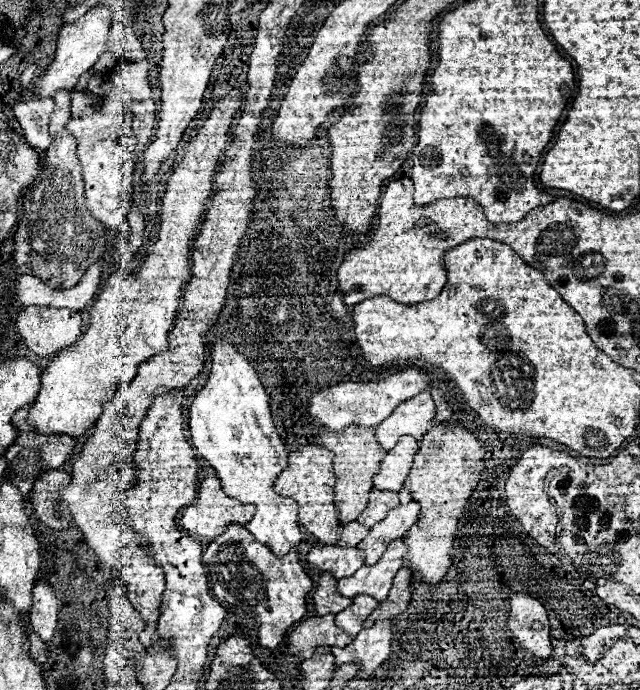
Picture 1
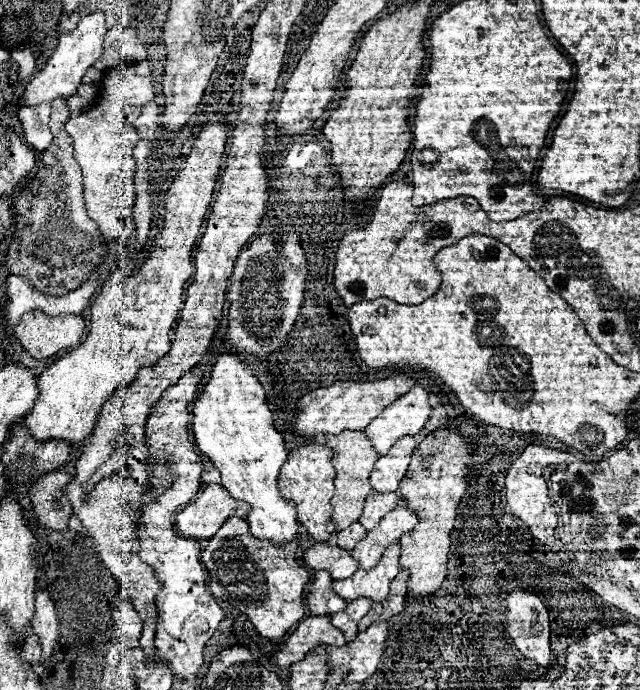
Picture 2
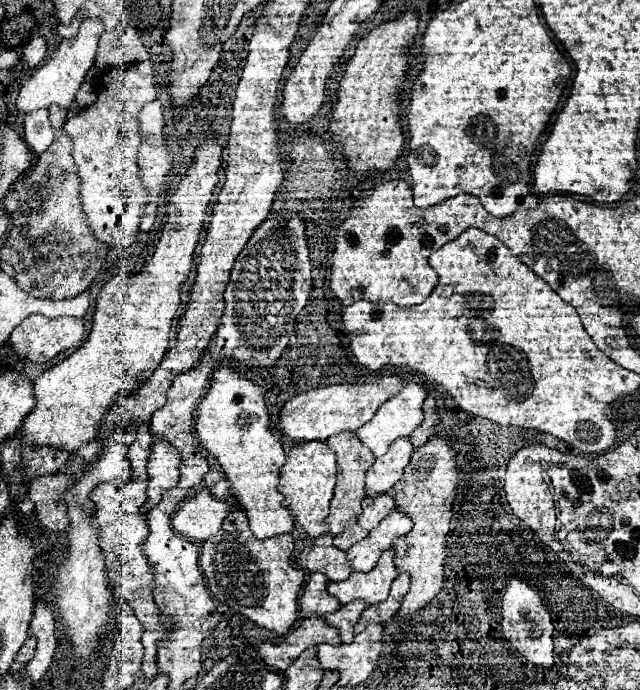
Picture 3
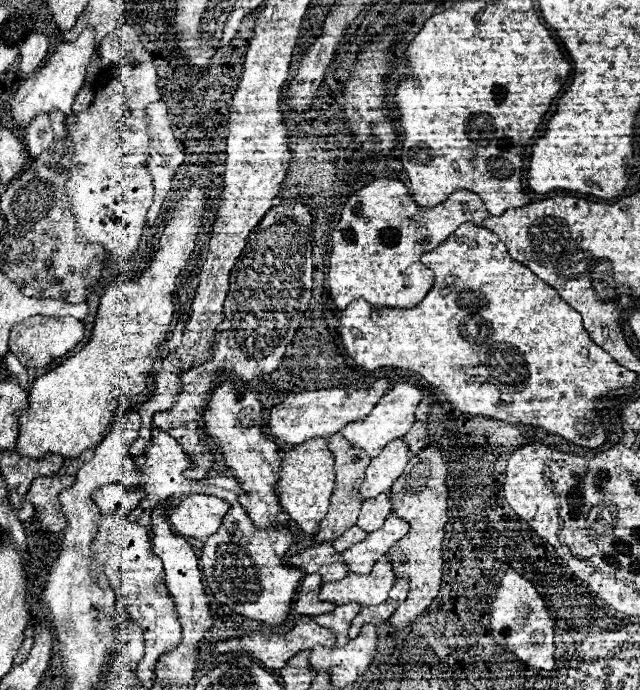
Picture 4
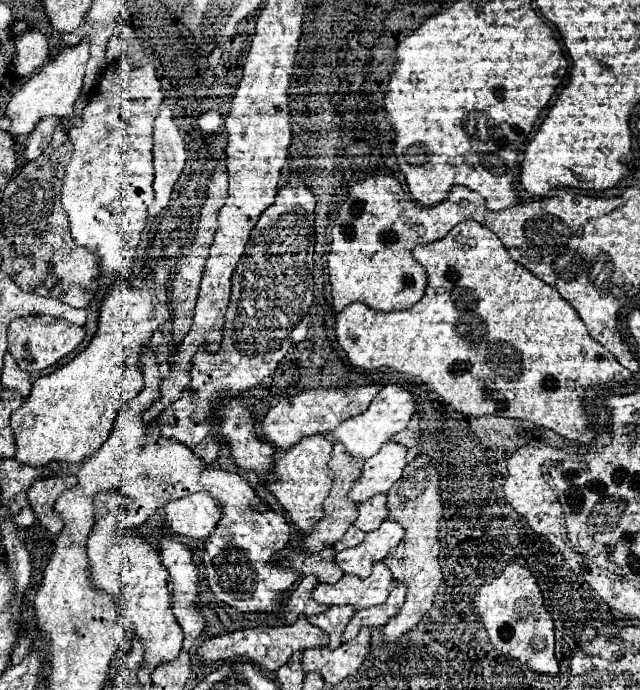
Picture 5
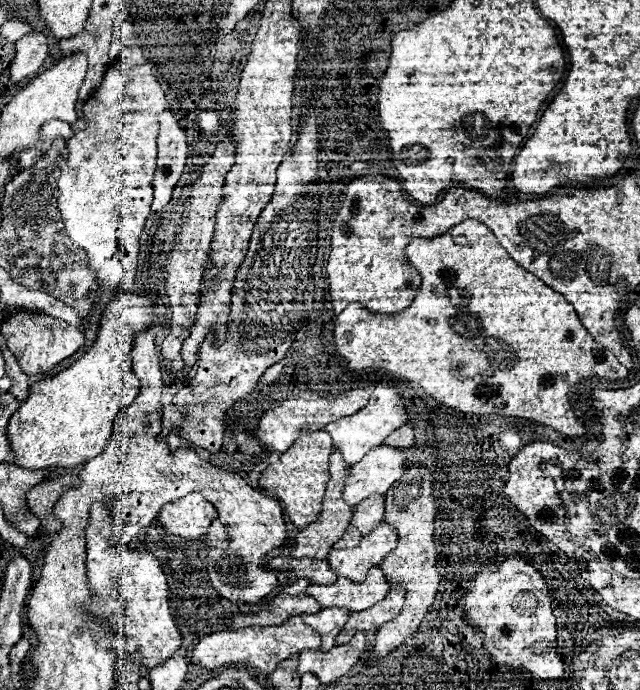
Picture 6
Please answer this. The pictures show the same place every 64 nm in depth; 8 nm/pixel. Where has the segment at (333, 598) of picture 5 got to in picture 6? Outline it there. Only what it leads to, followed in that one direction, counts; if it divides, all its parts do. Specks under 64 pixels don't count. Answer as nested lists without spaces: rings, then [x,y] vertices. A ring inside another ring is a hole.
[[[374,566],[366,580],[360,584],[350,582],[348,578],[338,578],[330,586],[314,586],[306,588],[308,596],[312,596],[322,608],[344,608],[348,612],[362,612],[370,606],[378,604],[390,592],[390,586],[378,566]]]

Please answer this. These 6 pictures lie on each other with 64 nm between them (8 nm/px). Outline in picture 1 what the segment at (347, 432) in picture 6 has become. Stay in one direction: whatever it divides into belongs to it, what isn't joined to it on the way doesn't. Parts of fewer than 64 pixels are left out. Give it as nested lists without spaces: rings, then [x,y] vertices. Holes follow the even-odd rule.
[[[424,391],[398,405],[386,420],[374,426],[376,440],[384,450],[394,448],[400,436],[414,436],[420,440],[432,427],[430,423],[435,413],[436,407],[430,392]]]

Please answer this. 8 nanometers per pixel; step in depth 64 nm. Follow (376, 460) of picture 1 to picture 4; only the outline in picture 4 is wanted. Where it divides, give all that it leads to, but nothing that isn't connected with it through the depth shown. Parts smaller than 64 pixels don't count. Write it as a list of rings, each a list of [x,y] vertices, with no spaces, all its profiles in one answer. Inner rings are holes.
[[[334,434],[328,442],[328,448],[334,454],[334,472],[336,472],[336,484],[334,484],[334,492],[330,498],[330,508],[324,516],[324,520],[320,522],[318,532],[312,536],[314,538],[314,546],[316,544],[326,544],[332,542],[334,538],[338,538],[340,534],[344,534],[350,526],[356,524],[358,512],[360,512],[360,500],[358,500],[358,486],[362,484],[364,478],[364,470],[370,464],[370,456],[362,454],[362,450],[354,448],[348,444],[346,438],[342,438],[340,434]]]

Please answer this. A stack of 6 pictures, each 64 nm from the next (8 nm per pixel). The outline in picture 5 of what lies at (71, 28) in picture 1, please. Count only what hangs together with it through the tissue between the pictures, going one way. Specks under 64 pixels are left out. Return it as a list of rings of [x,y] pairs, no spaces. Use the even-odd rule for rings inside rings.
[[[88,40],[80,42],[78,46],[70,46],[64,48],[56,60],[52,60],[52,64],[44,66],[38,74],[34,74],[8,102],[6,106],[6,116],[12,120],[12,126],[6,130],[16,142],[26,140],[34,126],[46,118],[46,116],[58,116],[64,120],[72,120],[74,117],[74,104],[76,98],[80,96],[80,88],[82,88],[82,78],[84,78],[84,66],[88,62]]]

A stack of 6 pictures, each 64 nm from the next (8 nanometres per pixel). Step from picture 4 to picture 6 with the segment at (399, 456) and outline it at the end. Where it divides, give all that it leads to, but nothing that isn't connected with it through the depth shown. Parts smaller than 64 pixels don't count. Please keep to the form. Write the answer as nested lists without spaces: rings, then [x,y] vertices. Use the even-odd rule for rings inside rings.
[[[376,446],[362,458],[362,462],[350,466],[346,474],[344,500],[350,506],[366,500],[374,494],[386,494],[388,488],[402,476],[402,450],[390,446]]]

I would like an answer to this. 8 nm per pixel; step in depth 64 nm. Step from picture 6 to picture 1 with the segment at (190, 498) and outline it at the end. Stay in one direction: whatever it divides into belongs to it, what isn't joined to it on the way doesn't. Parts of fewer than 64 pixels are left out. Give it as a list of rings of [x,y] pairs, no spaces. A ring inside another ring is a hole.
[[[204,476],[204,480],[200,482],[198,486],[198,494],[194,498],[194,502],[190,506],[184,508],[184,512],[180,514],[178,522],[180,522],[180,528],[182,532],[186,532],[188,536],[194,536],[194,538],[200,538],[200,540],[206,540],[206,542],[212,542],[218,534],[224,532],[224,528],[232,522],[240,522],[240,524],[246,524],[252,516],[254,516],[256,508],[252,504],[242,504],[230,496],[226,496],[220,488],[220,480],[216,476]]]

